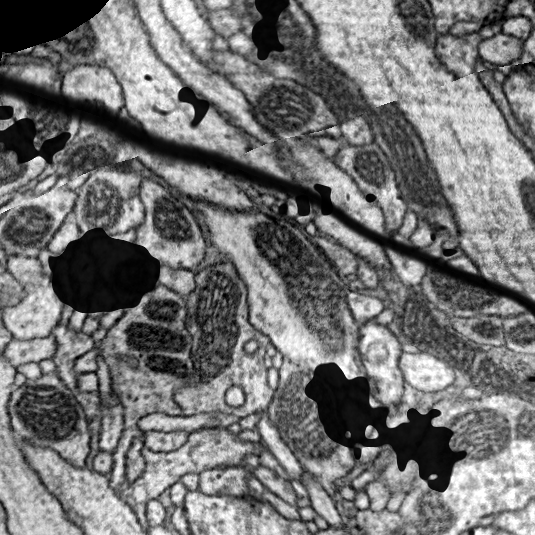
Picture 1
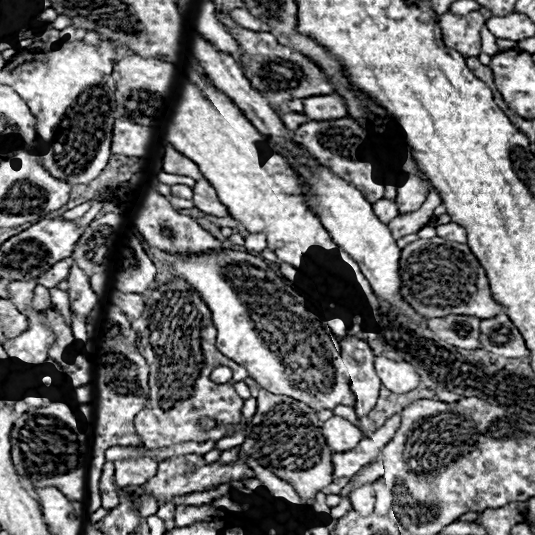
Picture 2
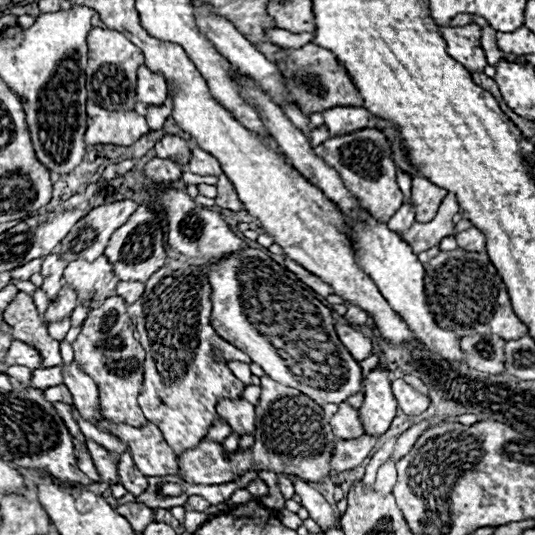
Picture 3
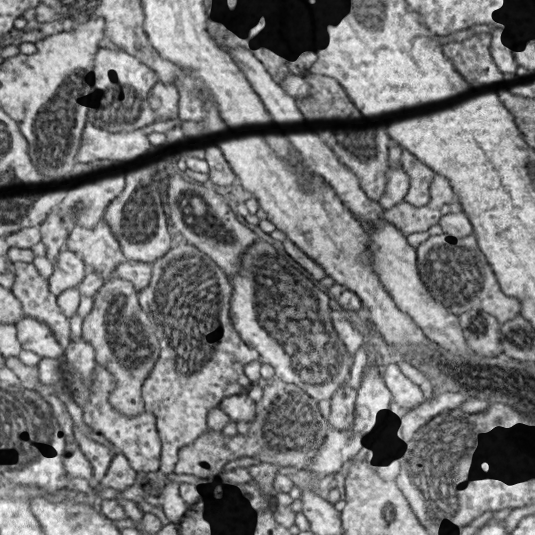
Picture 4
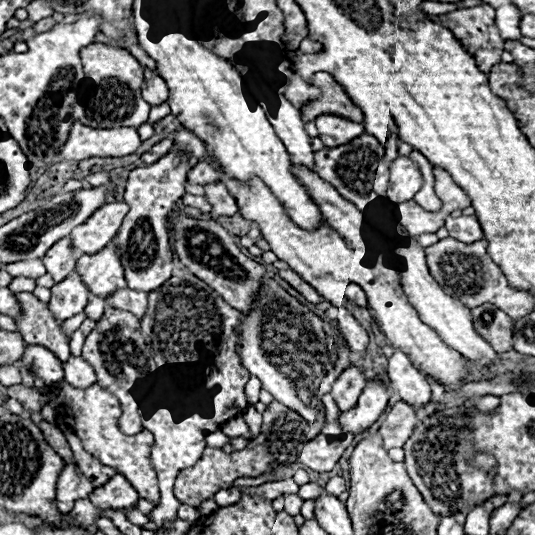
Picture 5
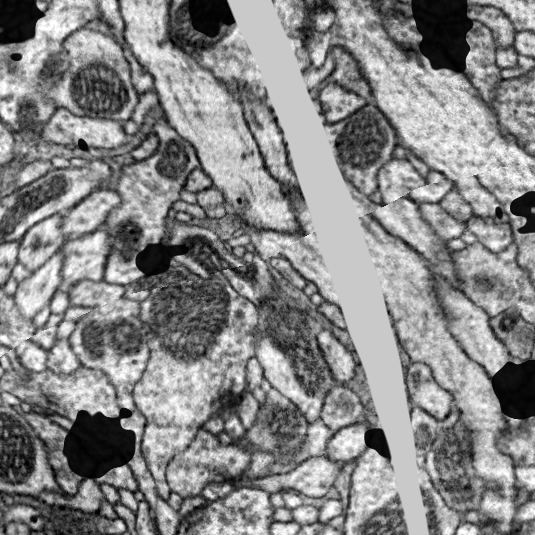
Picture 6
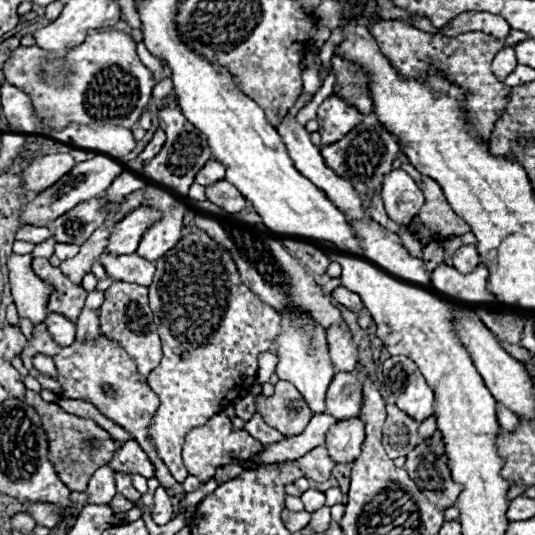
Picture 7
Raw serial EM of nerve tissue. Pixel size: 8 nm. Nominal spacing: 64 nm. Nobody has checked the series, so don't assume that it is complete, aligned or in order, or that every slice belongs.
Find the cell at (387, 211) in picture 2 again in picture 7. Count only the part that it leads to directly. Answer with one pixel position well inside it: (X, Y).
(402, 197)

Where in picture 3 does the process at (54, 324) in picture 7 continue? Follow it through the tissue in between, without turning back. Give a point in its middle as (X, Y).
(22, 354)

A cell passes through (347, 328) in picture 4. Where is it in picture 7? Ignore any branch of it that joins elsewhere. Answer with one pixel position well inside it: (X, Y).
(343, 351)

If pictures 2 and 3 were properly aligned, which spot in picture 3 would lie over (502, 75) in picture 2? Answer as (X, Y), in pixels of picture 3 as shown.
(507, 85)

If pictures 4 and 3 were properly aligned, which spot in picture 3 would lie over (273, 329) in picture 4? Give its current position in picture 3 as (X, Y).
(262, 331)

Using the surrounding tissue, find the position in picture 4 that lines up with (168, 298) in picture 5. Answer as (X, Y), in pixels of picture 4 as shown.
(169, 267)

